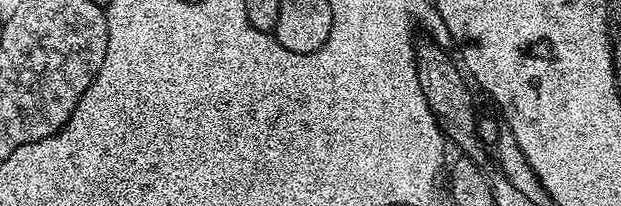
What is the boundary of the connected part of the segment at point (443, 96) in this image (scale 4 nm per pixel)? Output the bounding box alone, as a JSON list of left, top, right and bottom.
[417,41,491,167]

